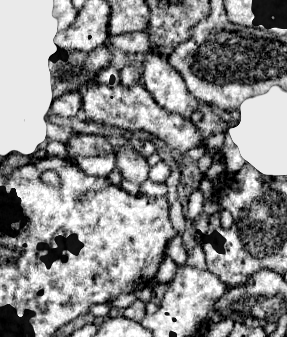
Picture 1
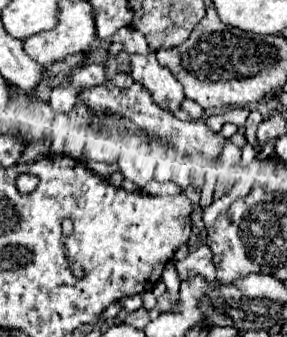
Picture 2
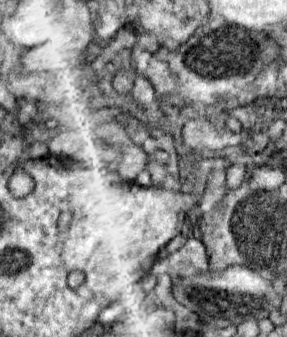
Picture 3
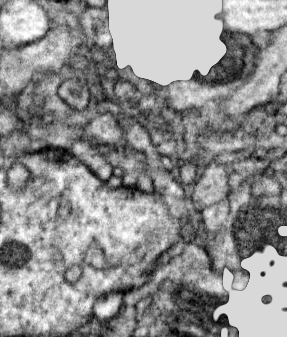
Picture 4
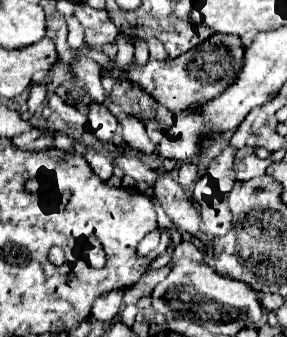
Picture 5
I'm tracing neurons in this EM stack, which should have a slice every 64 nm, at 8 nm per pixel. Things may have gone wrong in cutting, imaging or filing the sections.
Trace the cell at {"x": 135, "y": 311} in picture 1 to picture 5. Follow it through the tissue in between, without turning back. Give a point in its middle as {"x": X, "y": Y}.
{"x": 118, "y": 334}

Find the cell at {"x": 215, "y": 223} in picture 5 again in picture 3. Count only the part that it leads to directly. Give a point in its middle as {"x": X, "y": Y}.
{"x": 211, "y": 202}

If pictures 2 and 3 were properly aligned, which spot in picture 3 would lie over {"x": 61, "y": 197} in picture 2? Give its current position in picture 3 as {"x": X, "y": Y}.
{"x": 57, "y": 201}

